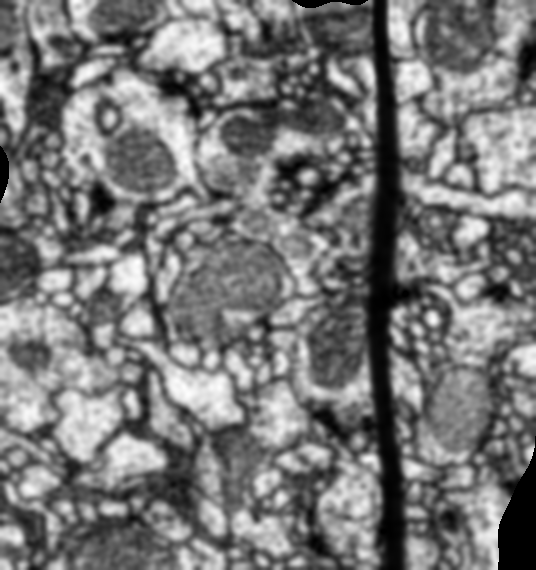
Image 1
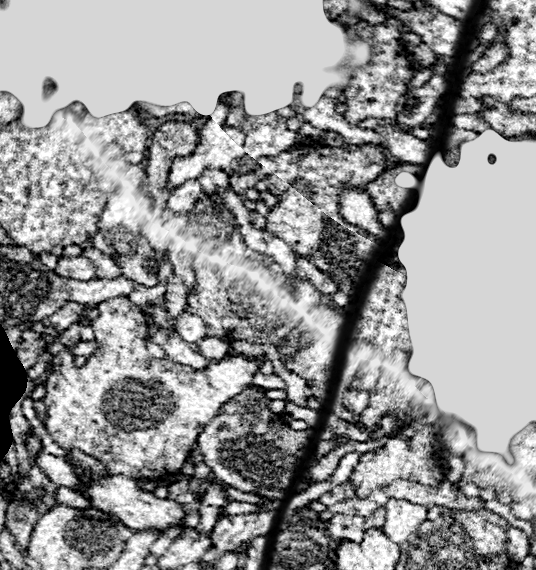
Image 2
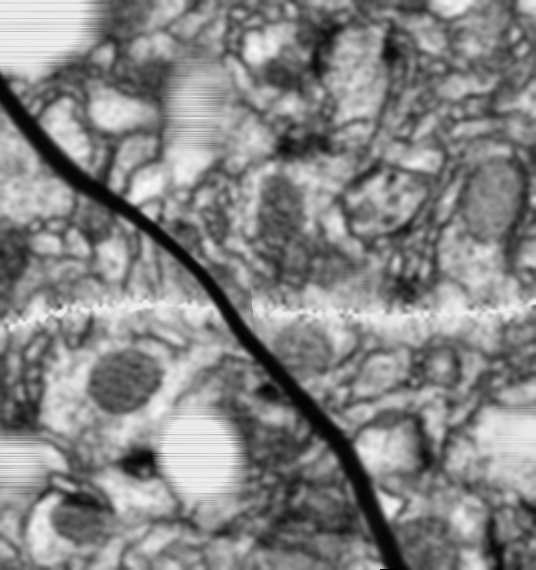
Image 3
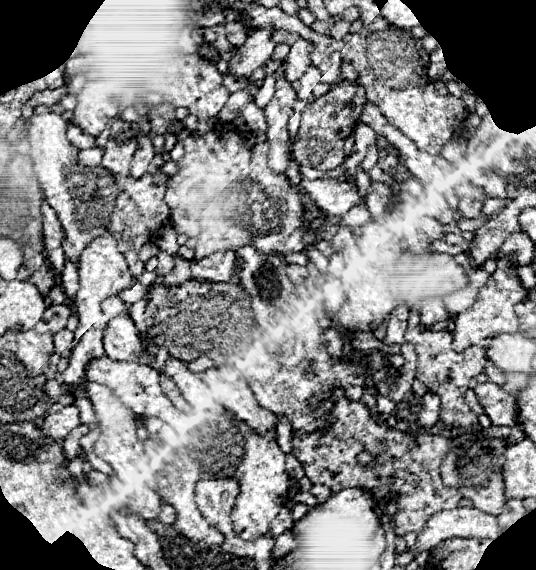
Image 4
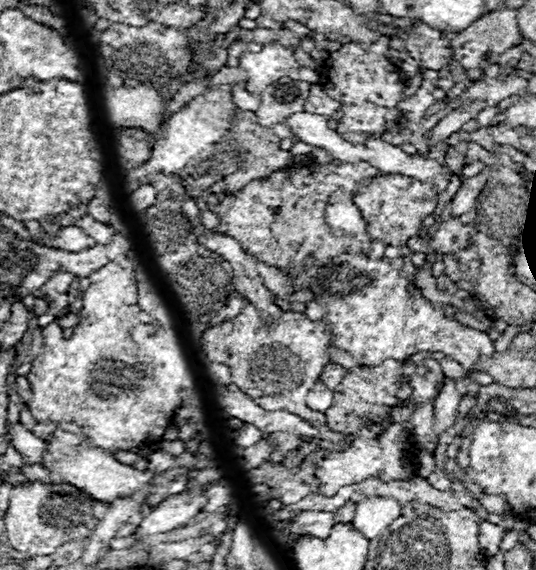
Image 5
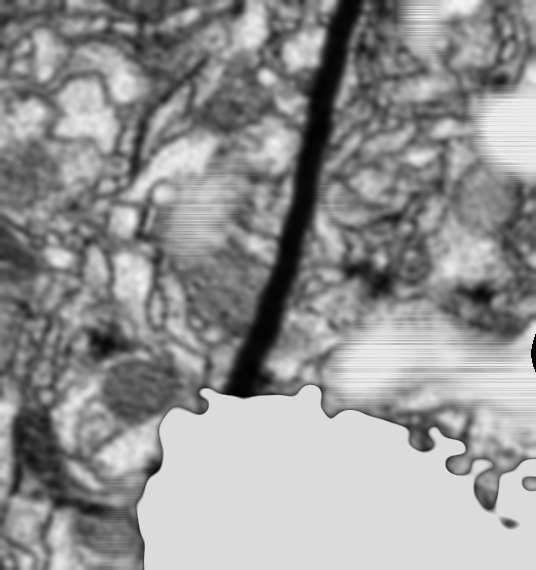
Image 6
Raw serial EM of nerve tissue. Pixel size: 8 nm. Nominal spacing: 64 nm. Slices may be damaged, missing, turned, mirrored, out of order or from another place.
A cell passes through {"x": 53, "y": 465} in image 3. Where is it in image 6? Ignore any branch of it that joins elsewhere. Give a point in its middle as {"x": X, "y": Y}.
{"x": 86, "y": 479}

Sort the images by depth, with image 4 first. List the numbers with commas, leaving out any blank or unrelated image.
4, 6, 1, 3, 2, 5

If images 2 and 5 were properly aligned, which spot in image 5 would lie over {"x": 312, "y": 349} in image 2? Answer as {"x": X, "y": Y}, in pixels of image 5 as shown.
{"x": 234, "y": 338}

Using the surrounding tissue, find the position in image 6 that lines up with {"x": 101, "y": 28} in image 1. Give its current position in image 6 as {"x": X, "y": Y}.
{"x": 81, "y": 516}

